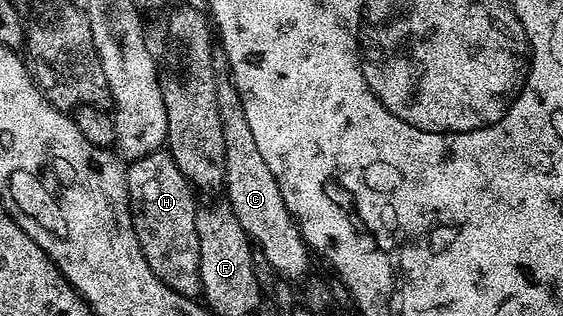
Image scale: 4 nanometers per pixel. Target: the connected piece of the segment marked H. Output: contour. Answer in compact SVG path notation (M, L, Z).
M166 151L147 153L144 157L135 157L132 162L125 169L125 184L133 227L137 231L145 263L149 263L153 275L157 275L157 279L173 291L183 297L198 298L203 284L199 270L201 251L197 239L197 202L193 186Z

